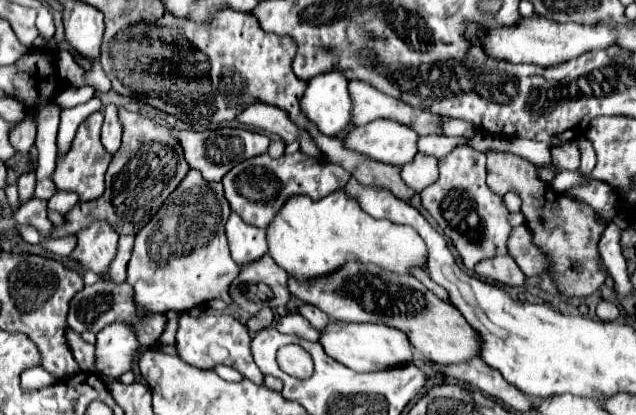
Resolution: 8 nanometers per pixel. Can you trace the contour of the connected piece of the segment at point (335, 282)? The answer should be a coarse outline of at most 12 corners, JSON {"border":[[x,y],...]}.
{"border":[[346,263],[292,297],[404,331],[432,363],[478,357],[456,307],[412,275]]}

